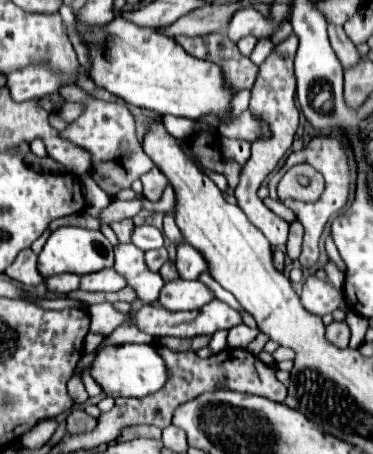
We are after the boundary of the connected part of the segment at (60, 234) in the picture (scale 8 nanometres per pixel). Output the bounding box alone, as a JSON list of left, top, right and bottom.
[39,226,113,278]

